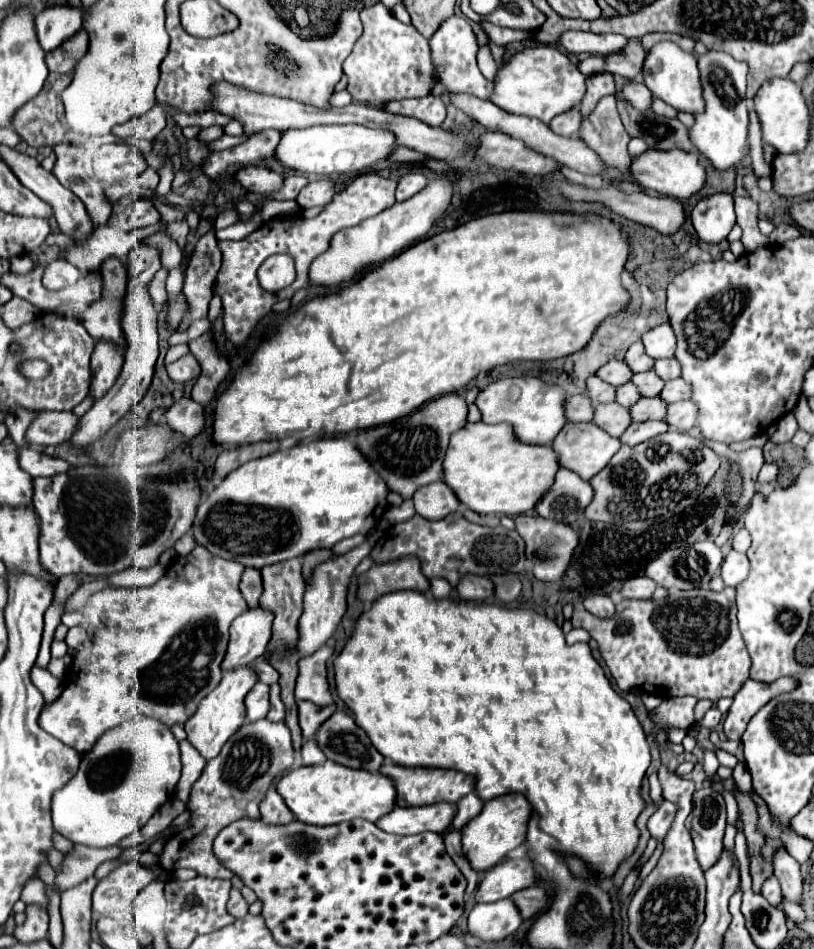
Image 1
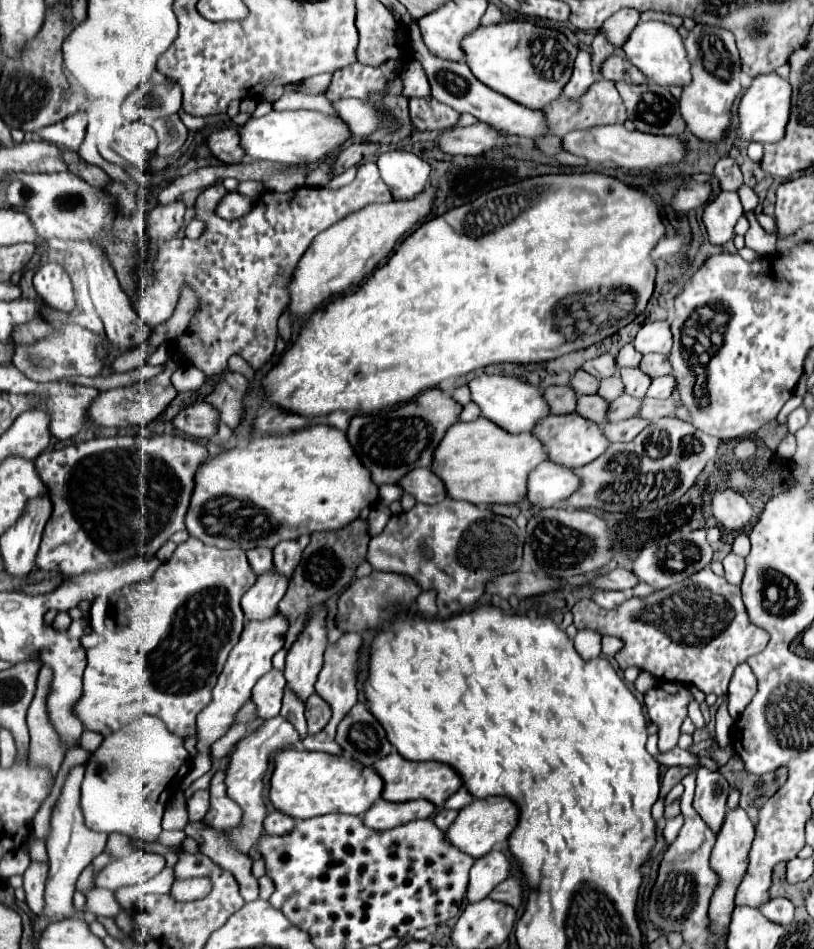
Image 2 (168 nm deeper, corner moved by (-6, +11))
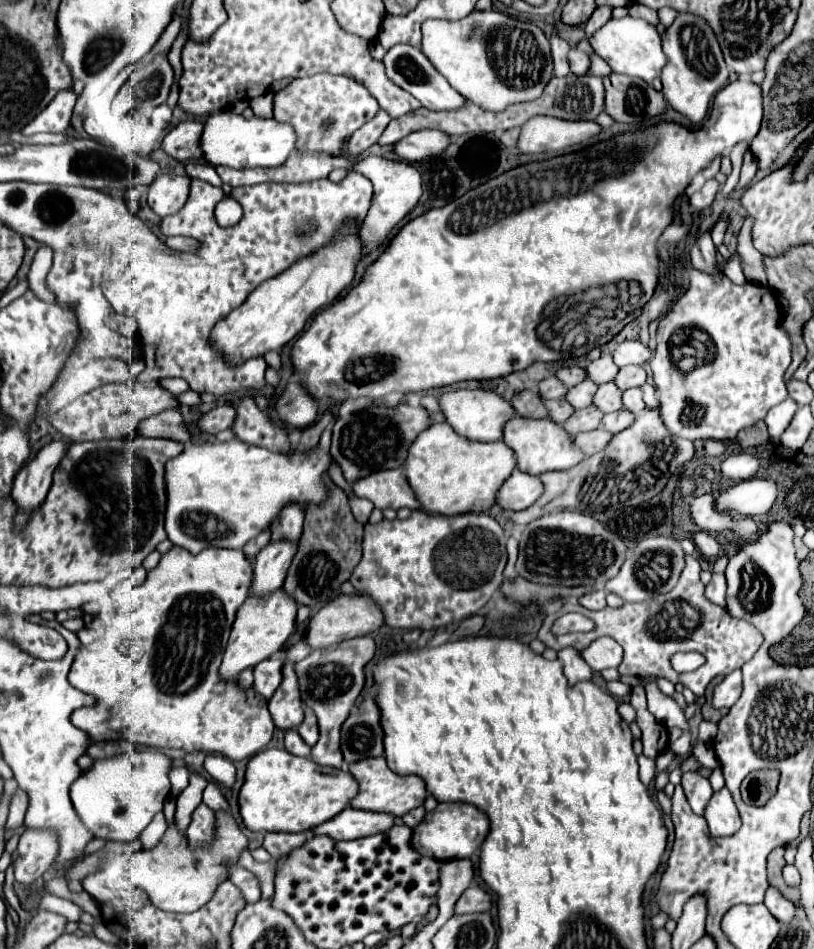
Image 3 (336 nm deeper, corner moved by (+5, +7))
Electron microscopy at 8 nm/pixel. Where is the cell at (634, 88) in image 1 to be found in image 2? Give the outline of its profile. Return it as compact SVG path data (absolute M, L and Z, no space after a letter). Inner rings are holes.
M610 55L610 59L606 59L600 67L600 73L604 79L610 79L610 81L622 81L624 79L624 59L620 55Z

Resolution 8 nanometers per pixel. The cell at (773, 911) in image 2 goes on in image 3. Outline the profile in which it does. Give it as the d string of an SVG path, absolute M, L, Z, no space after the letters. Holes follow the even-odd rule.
M769 887L767 895L765 895L765 907L769 909L769 913L779 921L779 923L787 923L793 919L795 915L795 905L791 905L791 901L787 901L777 889Z

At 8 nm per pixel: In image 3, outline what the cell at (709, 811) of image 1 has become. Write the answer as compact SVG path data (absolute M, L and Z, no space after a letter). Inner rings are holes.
M691 771L691 773L683 773L681 785L685 789L685 795L687 795L687 801L689 801L691 809L693 809L693 813L703 815L709 799L713 797L713 789L711 789L709 779L705 779L699 773Z

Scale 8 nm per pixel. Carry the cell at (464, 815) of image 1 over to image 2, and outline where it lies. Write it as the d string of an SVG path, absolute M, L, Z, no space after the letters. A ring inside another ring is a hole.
M462 787L462 789L460 789L460 791L456 791L450 799L446 799L444 807L446 807L446 809L454 809L454 811L458 811L458 809L466 807L468 803L472 803L472 795Z

